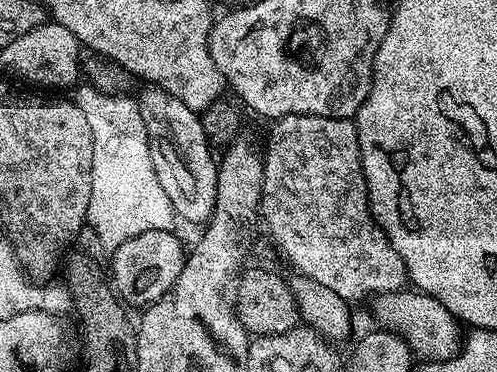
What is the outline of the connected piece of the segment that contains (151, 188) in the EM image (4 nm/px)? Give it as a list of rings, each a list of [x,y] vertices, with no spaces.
[[[92,84],[78,85],[75,93],[77,106],[83,108],[83,116],[91,124],[91,140],[97,138],[97,158],[91,156],[91,174],[105,174],[105,206],[113,206],[113,222],[133,222],[129,230],[143,232],[145,226],[173,230],[173,205],[167,200],[167,192],[159,188],[151,164],[149,133],[143,124],[138,99],[124,98],[126,95],[121,92],[102,92]]]

